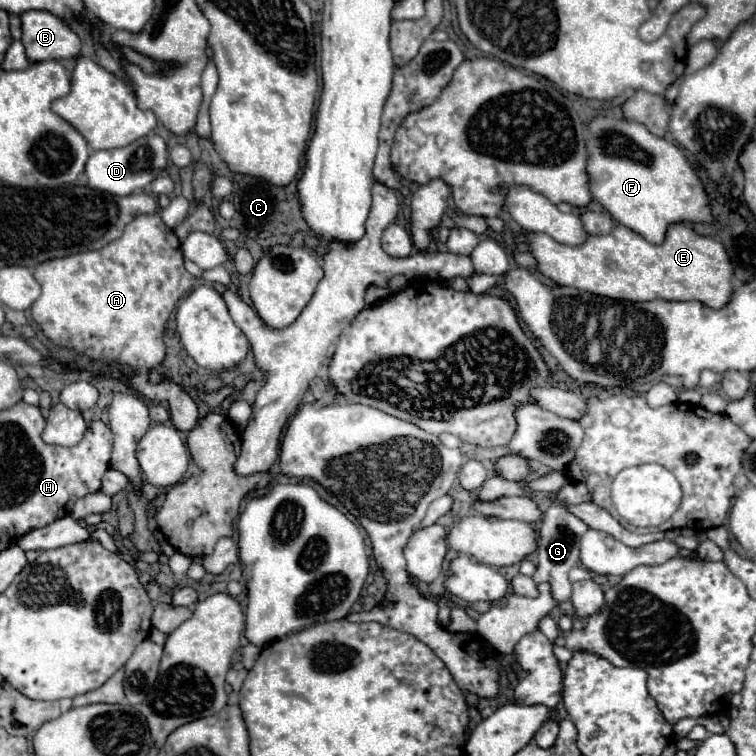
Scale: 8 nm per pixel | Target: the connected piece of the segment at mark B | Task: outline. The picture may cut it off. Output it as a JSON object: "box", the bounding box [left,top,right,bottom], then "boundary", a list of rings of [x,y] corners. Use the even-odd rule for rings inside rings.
{"box":[21,10,81,62],"boundary":[[[43,10],[21,14],[23,46],[31,62],[75,58],[81,50],[79,36],[57,16]]]}

